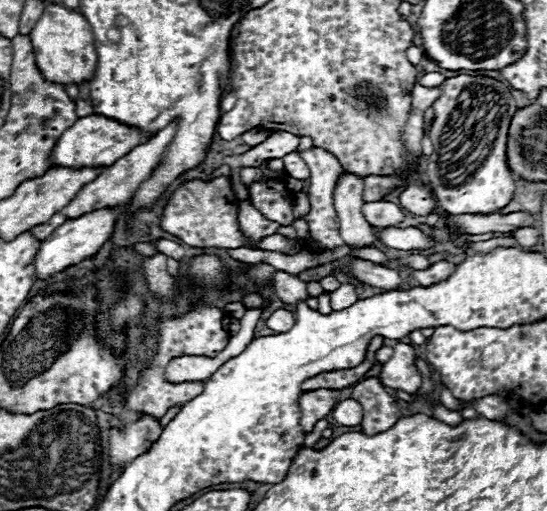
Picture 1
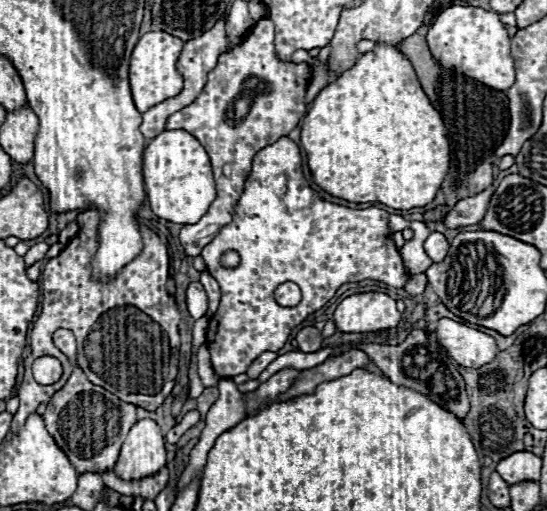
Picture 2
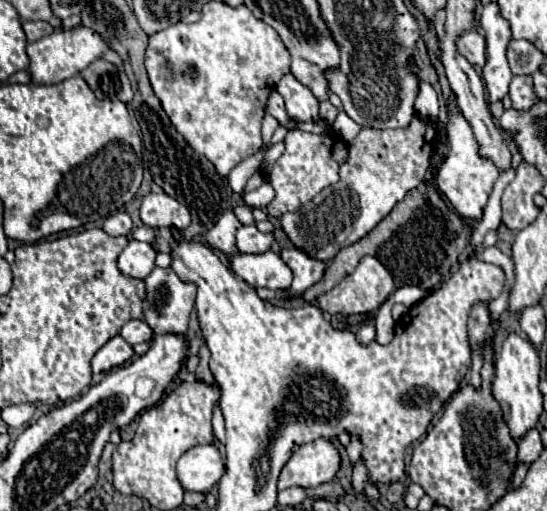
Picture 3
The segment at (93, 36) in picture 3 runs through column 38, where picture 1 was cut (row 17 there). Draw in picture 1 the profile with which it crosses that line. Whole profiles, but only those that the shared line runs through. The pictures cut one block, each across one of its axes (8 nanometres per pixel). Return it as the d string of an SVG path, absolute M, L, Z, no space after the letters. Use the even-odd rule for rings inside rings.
M48 4L42 16L38 18L38 24L32 28L30 38L34 46L36 64L46 80L66 86L72 82L74 84L88 82L92 78L94 68L96 68L94 38L92 38L86 18L80 12L70 10L64 4Z

